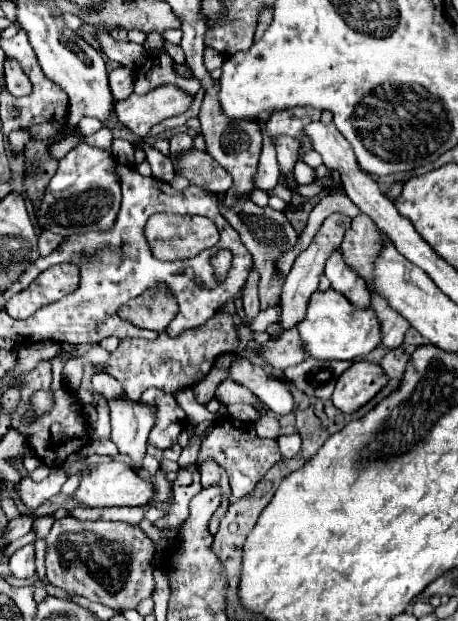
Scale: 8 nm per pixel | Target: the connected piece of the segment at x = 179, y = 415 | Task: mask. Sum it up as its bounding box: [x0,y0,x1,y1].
[142,389,186,451]

